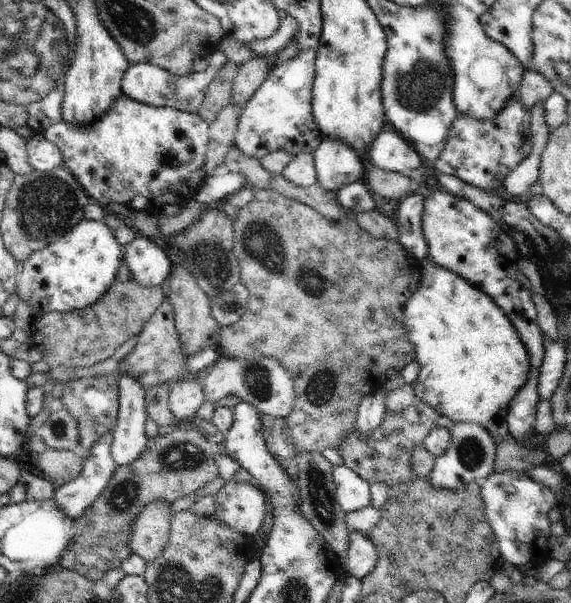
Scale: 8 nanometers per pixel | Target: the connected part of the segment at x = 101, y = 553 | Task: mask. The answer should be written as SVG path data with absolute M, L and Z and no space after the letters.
M178 426L164 437L157 436L141 457L129 465L116 467L108 486L74 521L74 534L60 565L95 583L108 571L119 568L132 553L131 528L143 507L157 500L171 503L195 494L219 475L214 445L197 428Z

